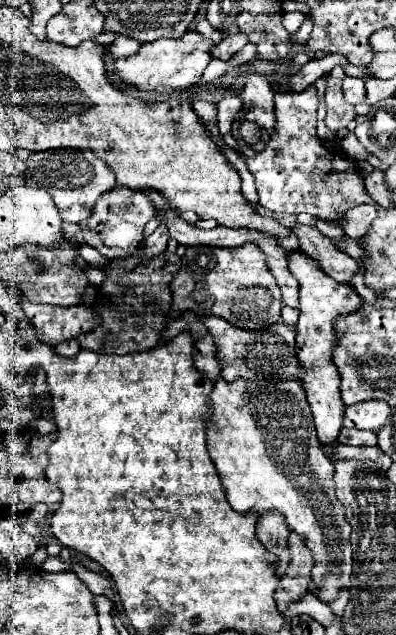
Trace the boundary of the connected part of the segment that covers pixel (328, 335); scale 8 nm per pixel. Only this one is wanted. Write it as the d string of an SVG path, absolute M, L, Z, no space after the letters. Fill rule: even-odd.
M300 251L288 253L288 259L292 259L292 275L300 283L300 319L296 323L296 357L302 367L300 381L314 415L320 443L332 443L336 441L336 433L340 433L342 413L344 413L344 403L340 399L340 389L338 389L340 373L332 363L332 347L336 345L334 321L338 315L348 315L360 309L362 299L350 285L328 279L328 275L324 275L320 267L312 263L312 259L304 259Z

